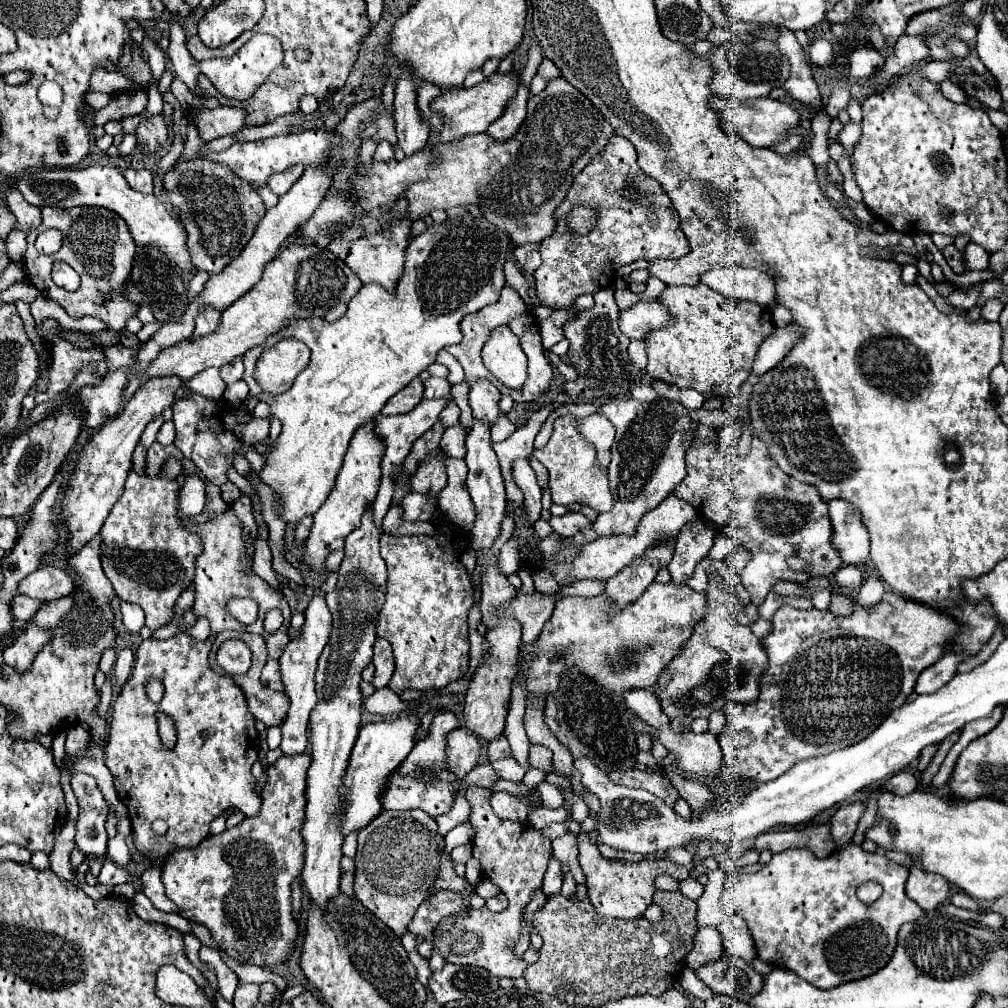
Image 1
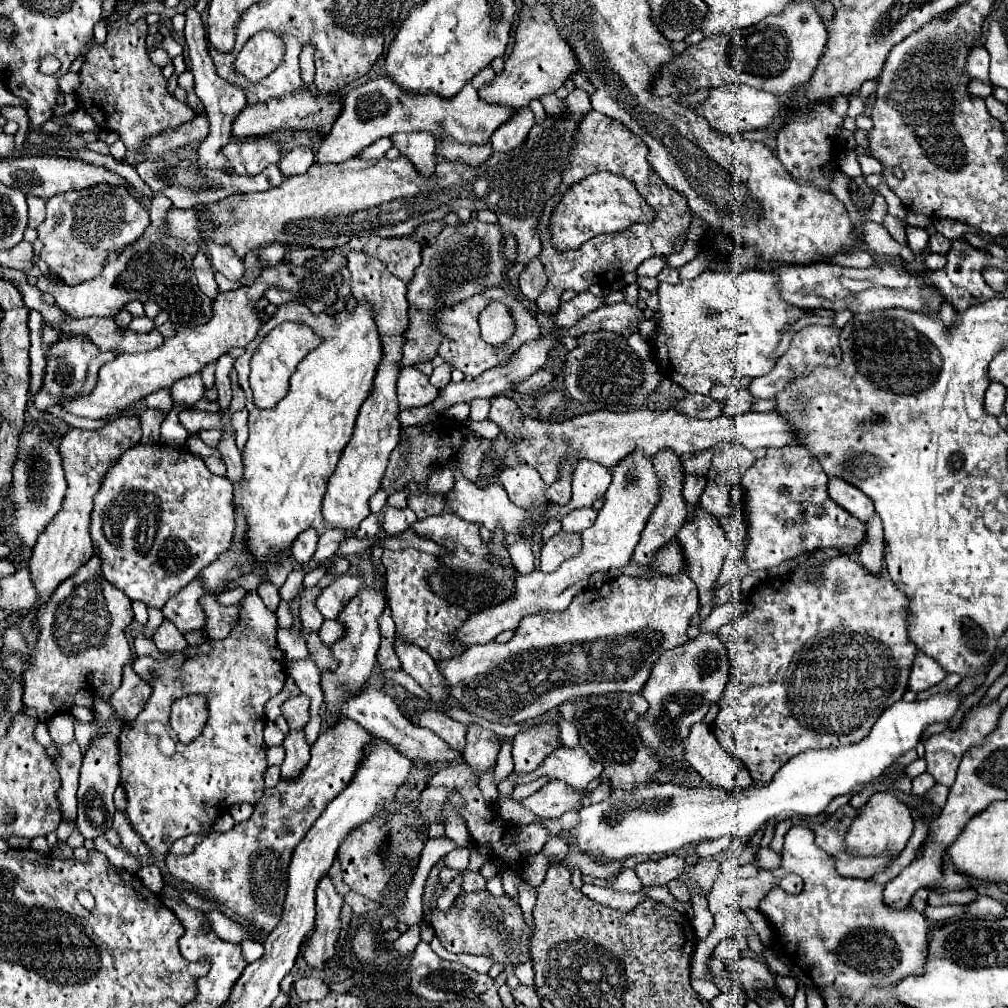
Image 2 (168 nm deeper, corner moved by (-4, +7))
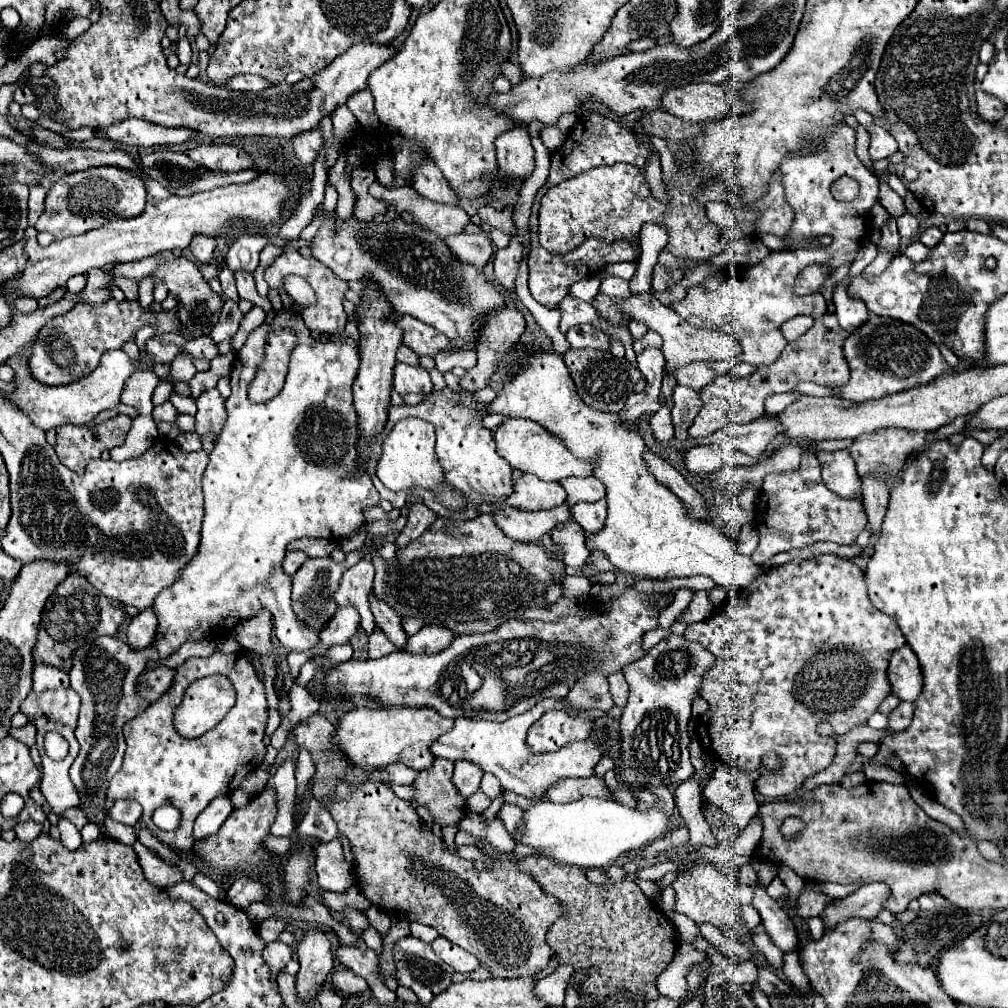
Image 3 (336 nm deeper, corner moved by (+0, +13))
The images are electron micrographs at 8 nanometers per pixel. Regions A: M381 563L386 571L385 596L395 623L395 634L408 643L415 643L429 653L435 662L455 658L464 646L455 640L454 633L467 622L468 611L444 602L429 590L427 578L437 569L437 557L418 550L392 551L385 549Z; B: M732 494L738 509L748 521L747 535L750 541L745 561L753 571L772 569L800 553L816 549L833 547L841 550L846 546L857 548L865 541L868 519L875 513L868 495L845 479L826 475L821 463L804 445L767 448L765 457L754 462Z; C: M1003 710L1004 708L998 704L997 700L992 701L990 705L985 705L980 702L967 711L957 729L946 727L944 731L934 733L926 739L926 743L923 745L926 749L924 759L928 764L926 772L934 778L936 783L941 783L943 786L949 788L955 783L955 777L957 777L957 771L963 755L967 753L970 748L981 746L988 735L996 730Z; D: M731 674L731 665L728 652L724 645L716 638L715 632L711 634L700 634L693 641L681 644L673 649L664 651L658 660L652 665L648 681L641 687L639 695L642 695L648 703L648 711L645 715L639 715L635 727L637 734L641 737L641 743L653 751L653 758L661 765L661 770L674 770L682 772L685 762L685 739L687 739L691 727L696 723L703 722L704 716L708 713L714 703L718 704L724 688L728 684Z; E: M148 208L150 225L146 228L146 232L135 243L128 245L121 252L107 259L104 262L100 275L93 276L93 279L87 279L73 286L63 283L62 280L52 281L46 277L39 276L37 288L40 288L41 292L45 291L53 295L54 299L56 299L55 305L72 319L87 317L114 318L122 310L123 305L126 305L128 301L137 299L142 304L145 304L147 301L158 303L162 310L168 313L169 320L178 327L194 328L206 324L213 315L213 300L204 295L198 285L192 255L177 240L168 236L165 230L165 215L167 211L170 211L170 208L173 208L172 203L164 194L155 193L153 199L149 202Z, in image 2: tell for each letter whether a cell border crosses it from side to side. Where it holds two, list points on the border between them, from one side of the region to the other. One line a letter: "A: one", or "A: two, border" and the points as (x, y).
A: one
B: two, border (829, 476), (826, 484), (827, 494), (838, 505), (866, 524)
C: one
D: one
E: one

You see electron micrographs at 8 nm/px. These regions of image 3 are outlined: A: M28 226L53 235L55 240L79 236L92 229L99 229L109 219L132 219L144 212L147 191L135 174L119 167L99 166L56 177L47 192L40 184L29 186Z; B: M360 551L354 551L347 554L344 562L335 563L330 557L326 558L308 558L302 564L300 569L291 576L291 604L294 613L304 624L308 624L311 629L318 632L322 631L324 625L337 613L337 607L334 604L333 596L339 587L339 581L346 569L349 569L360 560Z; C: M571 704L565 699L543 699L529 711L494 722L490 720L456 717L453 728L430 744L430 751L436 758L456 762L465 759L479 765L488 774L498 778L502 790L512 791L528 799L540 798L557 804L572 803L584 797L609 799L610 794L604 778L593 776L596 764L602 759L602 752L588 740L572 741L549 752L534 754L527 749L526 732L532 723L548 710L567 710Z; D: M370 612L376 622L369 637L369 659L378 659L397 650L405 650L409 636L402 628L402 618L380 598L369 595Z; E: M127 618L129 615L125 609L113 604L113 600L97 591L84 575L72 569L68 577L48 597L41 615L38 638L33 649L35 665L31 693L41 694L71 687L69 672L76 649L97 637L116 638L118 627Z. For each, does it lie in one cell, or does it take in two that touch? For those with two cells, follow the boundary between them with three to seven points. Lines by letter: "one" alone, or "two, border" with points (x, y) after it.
A: two, border (47, 192), (44, 198), (43, 209), (36, 219), (35, 225)
B: one
C: two, border (592, 776), (560, 777), (542, 793), (542, 796)
D: two, border (376, 626), (387, 637), (397, 649)
E: two, border (35, 662), (42, 661), (68, 673)

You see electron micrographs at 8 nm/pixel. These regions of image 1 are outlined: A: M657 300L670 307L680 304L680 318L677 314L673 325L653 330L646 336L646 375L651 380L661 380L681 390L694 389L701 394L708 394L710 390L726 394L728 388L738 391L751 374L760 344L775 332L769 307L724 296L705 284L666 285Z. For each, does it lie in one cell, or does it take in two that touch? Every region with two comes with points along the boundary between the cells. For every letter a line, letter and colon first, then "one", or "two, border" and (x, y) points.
A: one

